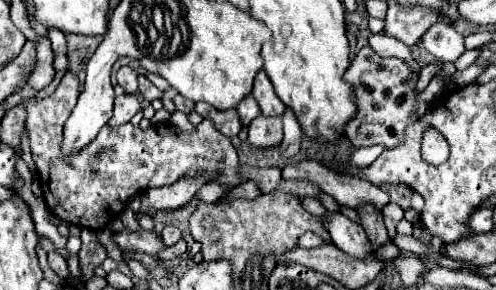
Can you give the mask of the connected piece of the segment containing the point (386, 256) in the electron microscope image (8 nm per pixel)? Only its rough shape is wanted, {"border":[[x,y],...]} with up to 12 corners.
{"border":[[393,242],[379,246],[375,256],[391,260],[399,254]]}

